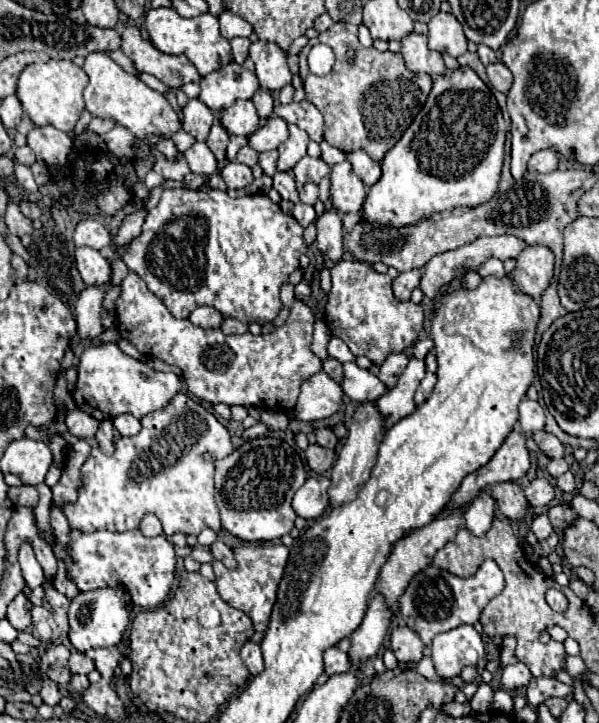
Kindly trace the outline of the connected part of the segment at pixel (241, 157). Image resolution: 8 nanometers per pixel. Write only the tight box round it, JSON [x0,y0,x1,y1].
[236,146,258,166]

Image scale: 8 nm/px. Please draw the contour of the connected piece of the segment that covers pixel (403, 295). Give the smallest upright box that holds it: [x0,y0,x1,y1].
[392,268,422,300]

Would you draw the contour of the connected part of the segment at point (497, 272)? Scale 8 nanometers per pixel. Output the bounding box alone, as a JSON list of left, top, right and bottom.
[478,258,508,278]

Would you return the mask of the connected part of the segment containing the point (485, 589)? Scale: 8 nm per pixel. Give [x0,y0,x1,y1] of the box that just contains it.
[400,560,504,646]

